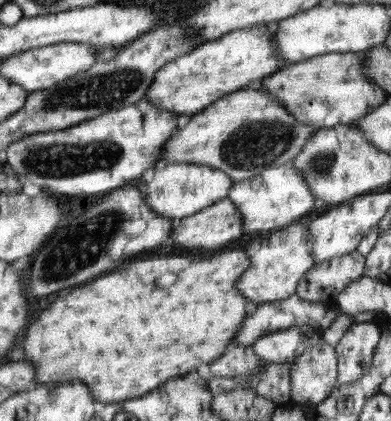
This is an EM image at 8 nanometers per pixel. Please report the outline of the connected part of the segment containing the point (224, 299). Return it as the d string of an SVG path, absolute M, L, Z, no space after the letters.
M228 247L219 252L223 254L211 258L171 254L147 262L133 262L119 272L77 286L57 298L25 334L25 360L31 360L37 372L33 387L81 380L91 388L98 405L112 405L155 392L173 376L197 372L201 364L215 360L231 345L252 306L235 286L241 274L251 266L250 250Z

